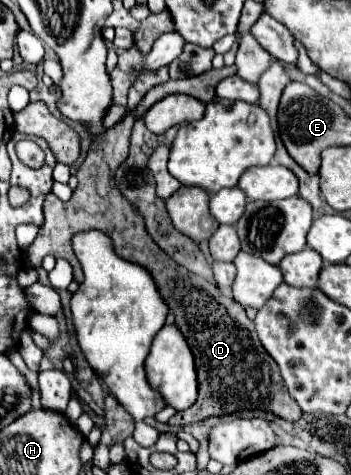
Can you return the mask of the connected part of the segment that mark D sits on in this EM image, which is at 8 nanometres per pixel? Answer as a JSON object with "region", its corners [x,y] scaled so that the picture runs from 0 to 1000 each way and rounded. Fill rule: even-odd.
{"region":[[[630,143],[630,147],[595,147],[573,160],[521,164],[521,168],[481,168],[459,181],[436,181],[402,206],[402,215],[385,223],[385,232],[368,232],[339,261],[299,274],[271,291],[259,303],[259,316],[219,358],[225,392],[208,404],[202,421],[179,425],[162,413],[140,408],[128,417],[128,472],[111,480],[105,501],[71,531],[71,552],[83,560],[111,560],[123,539],[145,535],[157,543],[185,543],[208,560],[208,581],[231,598],[236,594],[236,568],[225,547],[214,543],[202,526],[202,497],[242,480],[322,480],[322,505],[328,526],[345,543],[407,560],[442,589],[447,611],[470,640],[481,644],[481,657],[499,661],[499,686],[527,707],[538,733],[550,737],[556,754],[556,783],[567,804],[567,829],[561,846],[504,867],[487,884],[487,901],[510,901],[544,888],[567,888],[601,876],[652,876],[687,863],[755,863],[783,876],[801,876],[818,888],[846,888],[846,880],[863,872],[858,859],[835,838],[823,838],[823,825],[812,821],[812,808],[801,800],[801,787],[789,779],[789,762],[766,754],[761,737],[744,728],[726,682],[704,669],[698,648],[675,640],[670,632],[652,632],[630,619],[630,611],[601,598],[595,589],[538,573],[533,564],[510,560],[493,543],[481,543],[413,488],[402,451],[345,413],[345,404],[322,387],[322,366],[339,354],[339,345],[362,333],[368,320],[368,286],[379,257],[402,248],[442,215],[481,198],[538,198],[550,206],[567,206],[573,215],[601,215],[613,206],[613,181],[647,164],[664,160],[670,143]]]}

